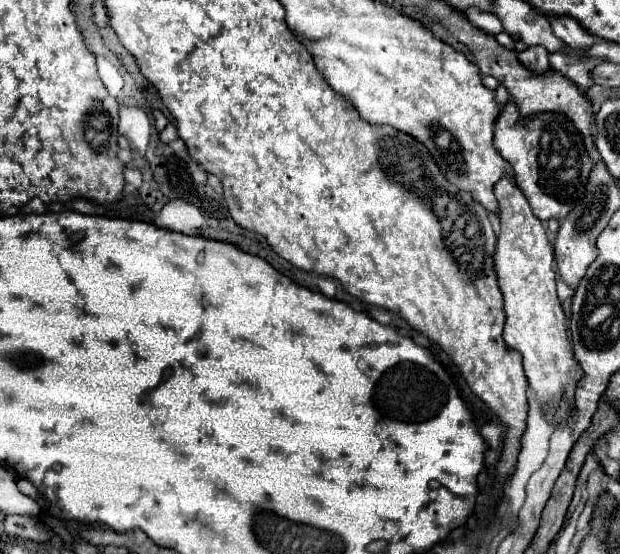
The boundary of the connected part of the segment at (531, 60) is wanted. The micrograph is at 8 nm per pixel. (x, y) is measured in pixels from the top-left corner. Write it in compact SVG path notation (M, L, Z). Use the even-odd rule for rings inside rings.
M529 47L527 51L517 55L519 61L523 61L523 65L527 65L531 69L531 73L547 73L547 69L551 69L549 65L549 53L543 47Z

